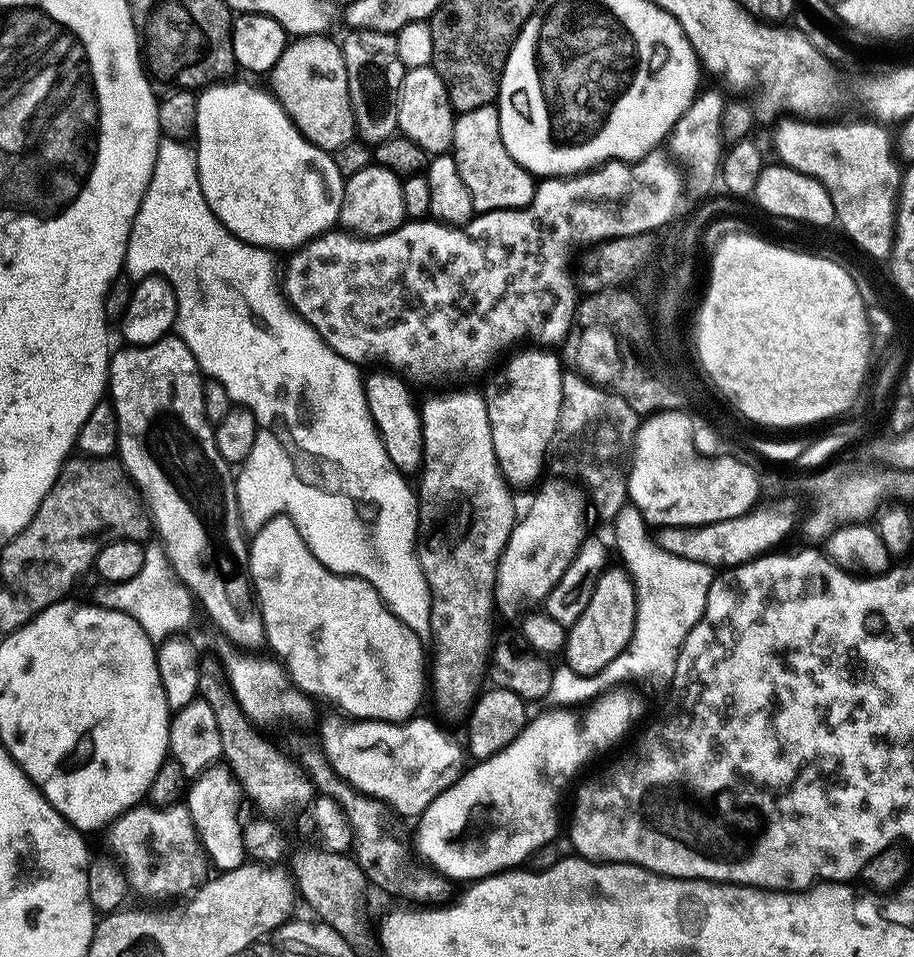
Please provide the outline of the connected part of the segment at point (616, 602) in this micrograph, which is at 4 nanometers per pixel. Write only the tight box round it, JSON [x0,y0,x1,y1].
[562,566,636,676]

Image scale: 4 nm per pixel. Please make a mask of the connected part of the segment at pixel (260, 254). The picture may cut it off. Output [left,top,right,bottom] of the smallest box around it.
[124,139,432,638]

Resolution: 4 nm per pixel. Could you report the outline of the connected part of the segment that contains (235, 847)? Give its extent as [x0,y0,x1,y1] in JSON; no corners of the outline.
[186,766,246,872]

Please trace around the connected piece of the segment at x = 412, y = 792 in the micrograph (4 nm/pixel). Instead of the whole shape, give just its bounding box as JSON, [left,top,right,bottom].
[319,712,463,817]

